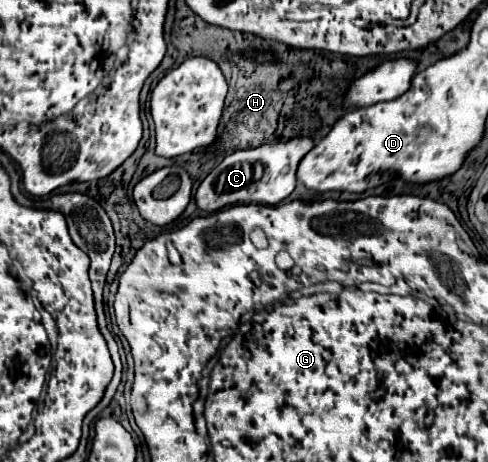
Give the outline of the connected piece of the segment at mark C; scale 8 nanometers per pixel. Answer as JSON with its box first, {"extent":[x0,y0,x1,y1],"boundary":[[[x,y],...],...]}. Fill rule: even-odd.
{"extent":[195,137,313,211],"boundary":[[[299,137],[287,143],[259,145],[253,149],[241,149],[227,155],[197,187],[195,201],[203,211],[219,211],[235,203],[263,203],[277,205],[295,189],[295,171],[305,153],[313,147],[313,139]]]}

